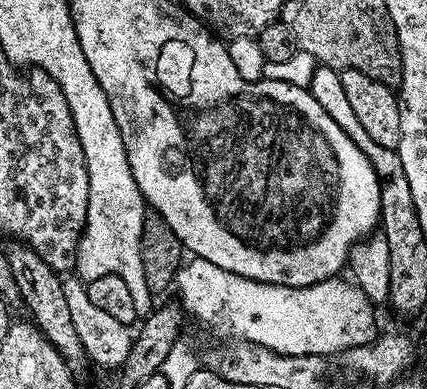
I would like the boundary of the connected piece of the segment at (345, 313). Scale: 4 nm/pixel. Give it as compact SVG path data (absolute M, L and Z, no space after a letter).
M190 258L178 269L176 292L180 295L183 309L202 324L207 324L214 332L222 336L230 336L235 341L248 344L259 344L276 354L285 356L320 356L330 358L333 352L345 354L352 348L374 343L380 329L374 321L375 305L349 279L331 278L303 288L289 288L279 284L265 284L244 278L240 274L232 274L228 270L220 270L220 266L212 266L212 262Z

